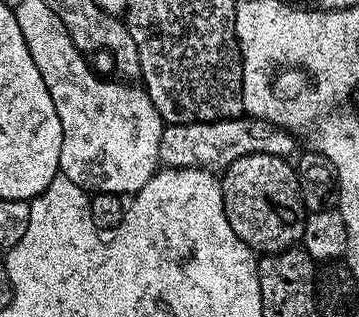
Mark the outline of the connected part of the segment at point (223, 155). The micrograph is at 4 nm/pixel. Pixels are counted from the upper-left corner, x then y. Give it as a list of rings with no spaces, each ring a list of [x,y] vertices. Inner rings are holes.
[[[250,117],[219,119],[218,121],[179,121],[176,125],[167,124],[162,131],[159,162],[168,169],[182,170],[185,167],[201,167],[203,169],[225,169],[236,158],[248,154],[274,154],[288,157],[294,149],[295,138],[286,131],[274,131],[266,120]]]

